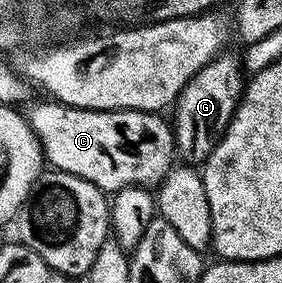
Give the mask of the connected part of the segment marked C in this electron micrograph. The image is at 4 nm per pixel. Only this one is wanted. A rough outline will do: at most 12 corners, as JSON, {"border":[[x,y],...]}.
{"border":[[31,105],[57,172],[111,194],[159,185],[174,128],[154,112]]}

